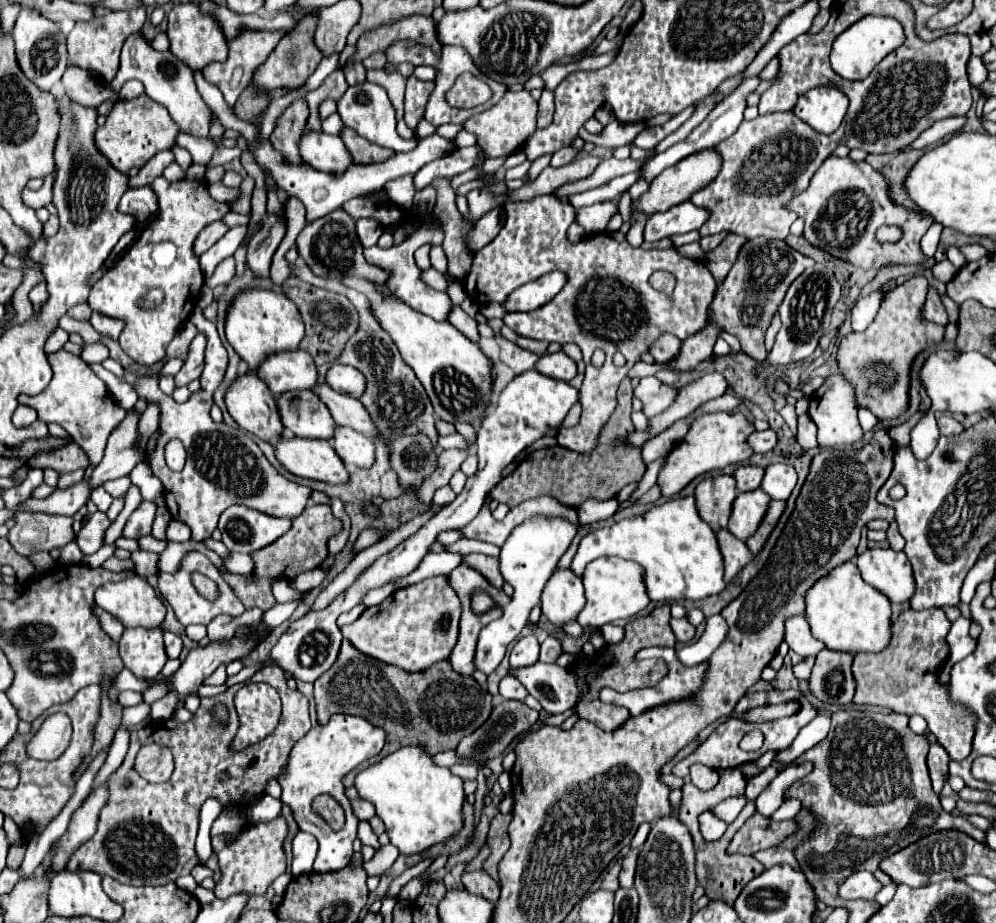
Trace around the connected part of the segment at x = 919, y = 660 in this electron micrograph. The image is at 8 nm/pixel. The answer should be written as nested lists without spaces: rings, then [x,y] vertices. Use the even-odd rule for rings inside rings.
[[[941,607],[925,611],[907,609],[893,621],[893,641],[879,655],[855,655],[853,677],[857,683],[853,705],[883,707],[893,713],[921,715],[929,723],[929,731],[939,739],[953,761],[963,761],[971,753],[975,735],[975,715],[961,703],[951,701],[949,683],[939,681],[941,667],[949,659],[947,633],[951,621]]]

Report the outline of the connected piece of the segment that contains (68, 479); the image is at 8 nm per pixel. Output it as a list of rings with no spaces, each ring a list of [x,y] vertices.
[[[77,469],[77,471],[73,471],[73,473],[65,473],[65,475],[61,475],[57,487],[61,487],[61,489],[69,489],[69,487],[77,485],[77,483],[83,479],[83,473],[85,473],[83,469]]]

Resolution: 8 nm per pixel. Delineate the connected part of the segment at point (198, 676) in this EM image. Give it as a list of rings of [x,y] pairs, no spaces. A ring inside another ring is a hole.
[[[233,637],[231,641],[213,641],[207,647],[191,649],[183,665],[163,681],[167,685],[167,693],[177,693],[179,697],[175,709],[183,709],[189,695],[199,695],[199,687],[203,685],[203,681],[221,663],[247,657],[255,649],[255,643],[257,641],[243,641]]]

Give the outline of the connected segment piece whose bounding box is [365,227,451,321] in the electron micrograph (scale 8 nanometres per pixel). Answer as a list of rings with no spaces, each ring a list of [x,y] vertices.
[[[421,227],[417,233],[413,233],[411,237],[407,237],[403,243],[399,245],[393,245],[389,249],[381,249],[381,247],[369,247],[365,249],[365,259],[371,263],[371,265],[377,265],[381,267],[383,271],[389,273],[385,285],[387,289],[391,291],[393,297],[401,299],[405,305],[409,305],[411,309],[423,313],[423,315],[429,315],[437,321],[445,321],[447,319],[447,311],[451,309],[451,299],[449,295],[441,293],[441,291],[435,291],[431,287],[427,287],[421,279],[421,269],[417,267],[415,259],[413,259],[413,253],[417,247],[421,247],[423,243],[431,243],[431,245],[439,245],[443,241],[443,231],[441,229],[427,229],[427,227]]]

